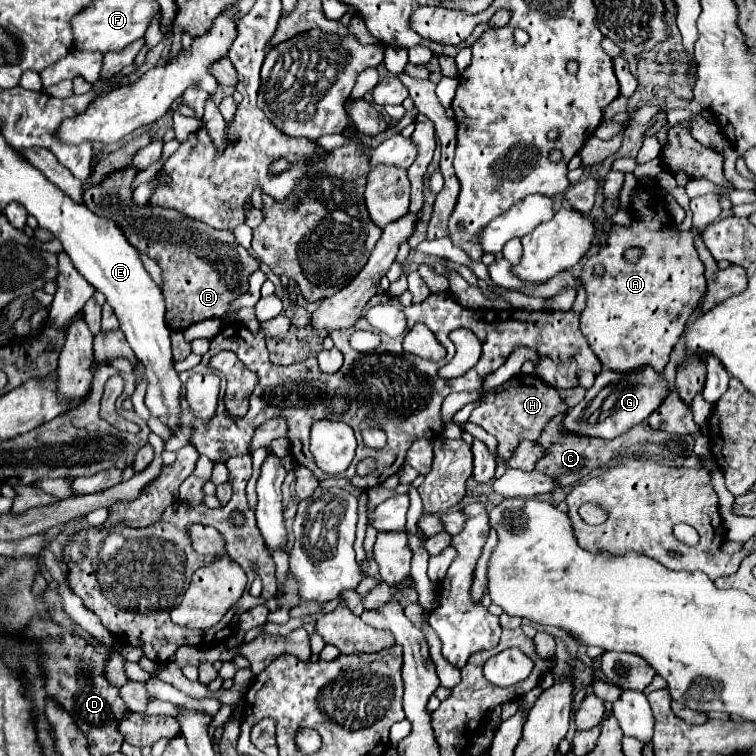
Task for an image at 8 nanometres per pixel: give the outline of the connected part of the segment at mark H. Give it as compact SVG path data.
M518 374L518 376L510 378L508 382L504 382L502 386L494 388L494 390L488 390L484 394L482 402L476 406L476 410L472 410L468 422L478 424L488 434L492 434L498 440L496 454L502 460L510 460L510 456L514 454L514 450L518 448L518 444L522 440L538 440L540 432L544 430L544 426L556 414L564 414L566 410L568 410L568 406L560 398L560 394L558 394L556 388L548 386L538 376Z

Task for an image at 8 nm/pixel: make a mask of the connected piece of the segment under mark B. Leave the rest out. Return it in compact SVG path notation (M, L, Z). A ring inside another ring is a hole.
M138 168L112 174L100 186L84 192L84 206L96 216L114 220L128 242L158 262L162 270L162 292L166 298L166 322L172 330L186 330L190 325L208 318L220 318L226 324L236 316L228 316L230 304L248 292L248 278L258 270L258 260L244 250L230 230L216 230L186 214L152 204L136 204L132 200L132 182ZM170 252L180 252L170 260Z

